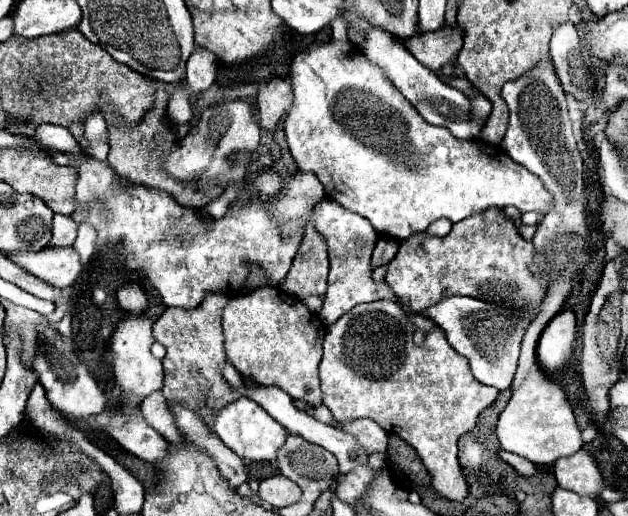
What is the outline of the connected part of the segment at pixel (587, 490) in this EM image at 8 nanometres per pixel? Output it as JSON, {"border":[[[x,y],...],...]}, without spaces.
{"border":[[[579,450],[573,456],[559,458],[553,464],[557,484],[565,490],[573,490],[579,496],[597,498],[605,488],[603,474],[589,450]]]}

